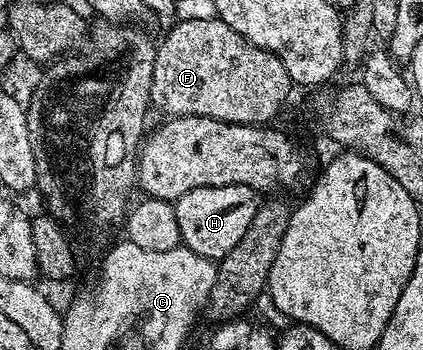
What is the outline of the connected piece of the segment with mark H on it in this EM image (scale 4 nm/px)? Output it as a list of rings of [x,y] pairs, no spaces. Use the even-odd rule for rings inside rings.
[[[222,185],[221,187],[203,187],[190,189],[181,199],[175,200],[180,242],[189,247],[195,255],[201,255],[213,261],[219,261],[242,241],[242,233],[250,229],[254,215],[261,205],[256,199],[257,188],[246,185]]]

